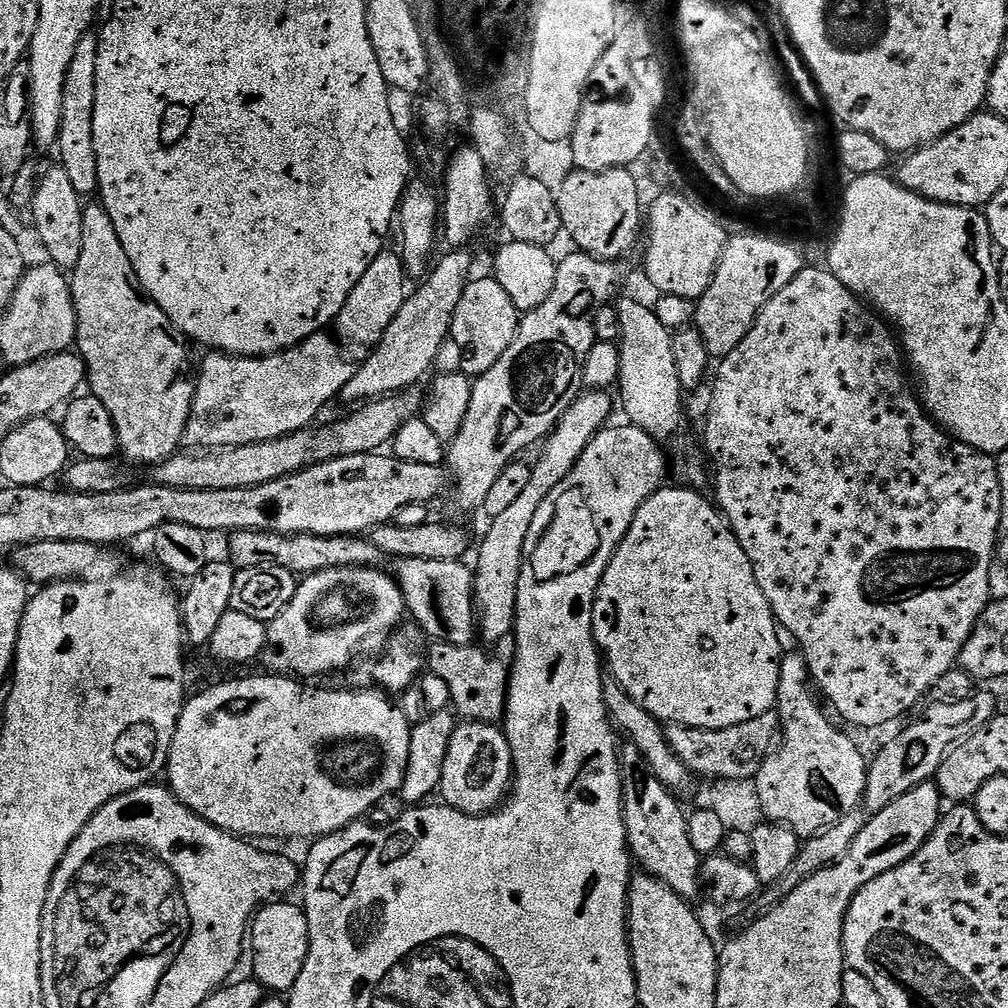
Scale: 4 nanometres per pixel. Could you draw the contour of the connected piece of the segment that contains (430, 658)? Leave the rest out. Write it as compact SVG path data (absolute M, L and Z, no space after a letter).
M441 640L429 643L426 648L426 668L429 673L446 682L451 703L464 720L496 722L503 717L504 709L508 707L510 668L507 663L503 664L502 661L487 656L483 647L476 647L472 644L451 644Z

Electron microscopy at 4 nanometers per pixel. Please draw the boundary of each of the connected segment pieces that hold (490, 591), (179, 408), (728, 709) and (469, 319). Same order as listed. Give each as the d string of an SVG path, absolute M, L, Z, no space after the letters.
M588 390L560 415L556 427L548 433L539 449L540 457L531 465L530 483L524 493L505 512L491 517L492 525L480 544L480 557L474 563L474 595L478 613L478 636L485 645L496 644L513 635L516 627L516 599L518 598L518 578L524 561L526 534L530 534L530 522L538 514L538 506L546 502L546 494L574 470L578 458L586 450L601 428L609 423L612 416L612 400L607 391Z
M99 202L85 203L82 254L78 257L78 266L71 269L70 283L76 311L74 348L84 359L86 384L92 387L89 388L91 395L97 396L102 406L110 410L110 418L118 430L122 456L129 460L129 465L155 466L169 460L181 451L184 444L184 431L196 393L193 377L188 377L190 341L178 327L177 321L141 291L138 274L134 274L134 266L130 266L130 258L126 258L126 250L122 250L122 242L114 231L114 222L110 222L110 214L106 214L103 204Z
M661 486L654 495L650 498L646 498L646 502L642 502L642 506L638 510L634 522L630 522L630 530L626 530L622 542L616 547L616 552L610 558L610 562L606 566L606 570L600 579L596 597L594 598L592 637L596 639L596 646L600 649L603 659L606 661L606 668L610 673L611 679L618 681L622 686L622 690L626 690L626 694L630 694L630 698L634 698L634 702L638 702L638 706L642 706L642 710L649 712L656 720L663 722L665 725L685 724L686 726L705 728L706 730L726 730L730 726L742 726L742 722L750 722L750 718L758 718L762 714L773 711L776 707L778 686L780 685L780 662L782 659L782 651L780 652L780 636L782 637L782 632L776 623L776 616L772 612L770 602L766 602L766 594L762 594L762 586L758 586L758 578L754 578L754 566L750 566L750 558L746 558L746 550L742 550L742 546L738 542L738 538L732 533L732 527L730 527L727 520L725 520L723 512L720 511L719 507L717 507L709 497L708 501L706 497L700 496L704 494L701 494L699 491L693 490L687 486L675 486L676 488L668 487L669 486Z
M495 278L488 280L473 279L462 294L462 302L458 302L458 310L452 319L451 343L457 344L464 351L464 361L458 364L459 371L469 378L481 376L506 350L510 350L510 342L520 329L522 314L510 302L510 294L502 290Z

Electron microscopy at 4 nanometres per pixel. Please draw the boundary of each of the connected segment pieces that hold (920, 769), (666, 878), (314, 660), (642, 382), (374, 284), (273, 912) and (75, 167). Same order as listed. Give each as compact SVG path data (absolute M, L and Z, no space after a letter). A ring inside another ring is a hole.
M976 692L965 700L944 700L941 704L930 705L924 720L916 720L909 728L902 729L893 740L881 746L876 757L871 757L863 811L868 811L867 815L874 817L890 802L902 798L902 794L914 790L919 784L929 783L942 766L948 749L953 744L959 744L977 728L983 728L997 714L996 696L992 692Z
M631 742L620 750L620 770L624 778L624 825L628 835L628 850L637 865L645 873L657 876L673 888L679 896L693 898L702 892L700 865L702 856L690 842L688 816L679 804L677 793L662 786L660 779L652 773L650 762Z
M380 566L309 572L297 583L290 606L267 625L268 642L264 645L262 664L273 673L293 678L340 672L359 656L372 658L382 653L405 616L404 591Z
M622 300L615 305L620 323L618 393L628 415L627 423L646 430L658 442L672 440L684 428L686 399L682 382L678 382L678 366L674 363L673 333L658 322L655 307L648 305L647 308L640 300Z
M385 250L380 253L370 270L362 274L358 286L346 298L342 310L336 315L334 321L334 332L345 345L357 344L365 350L371 349L379 344L380 339L386 334L390 322L398 318L398 310L402 310L406 299L404 292L404 262L395 251ZM336 328L336 329L335 329ZM348 343L348 344L347 344Z
M268 902L255 913L250 924L250 952L252 948L251 975L264 989L272 994L287 994L292 991L302 966L306 966L310 930L303 907L296 904Z
M89 34L78 42L70 70L66 70L66 86L62 86L62 126L54 145L60 151L59 167L66 170L74 190L82 198L92 198L98 192L98 158L94 158L94 97L98 94L99 35Z

